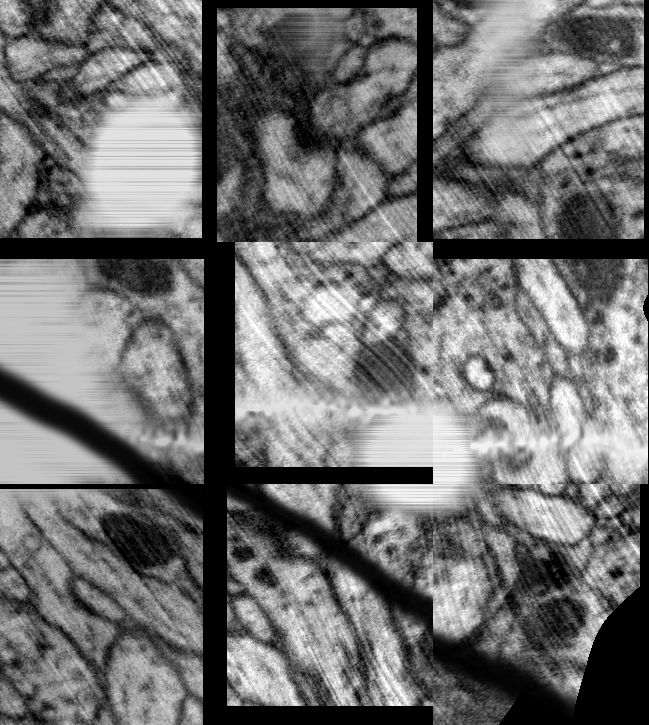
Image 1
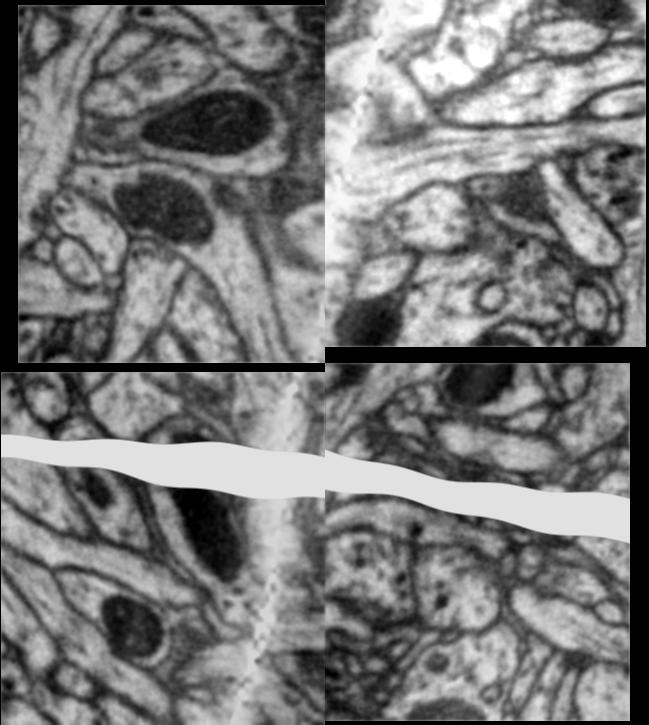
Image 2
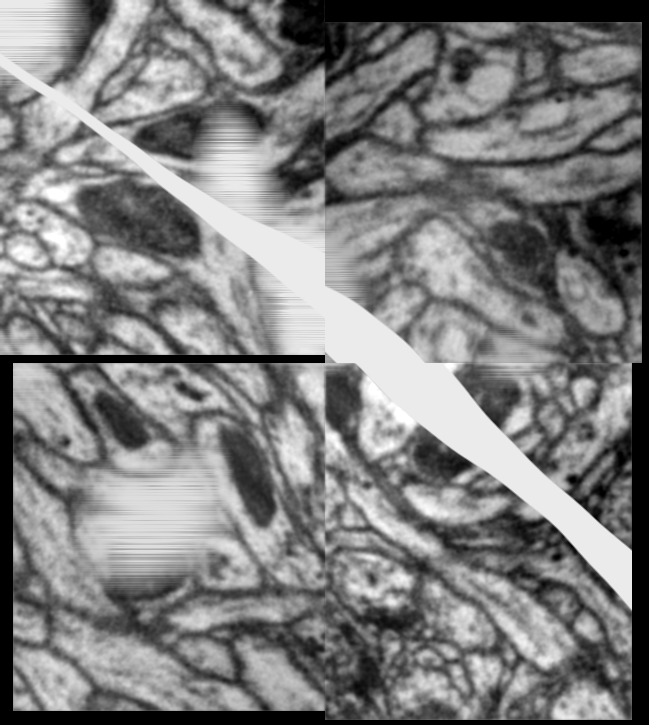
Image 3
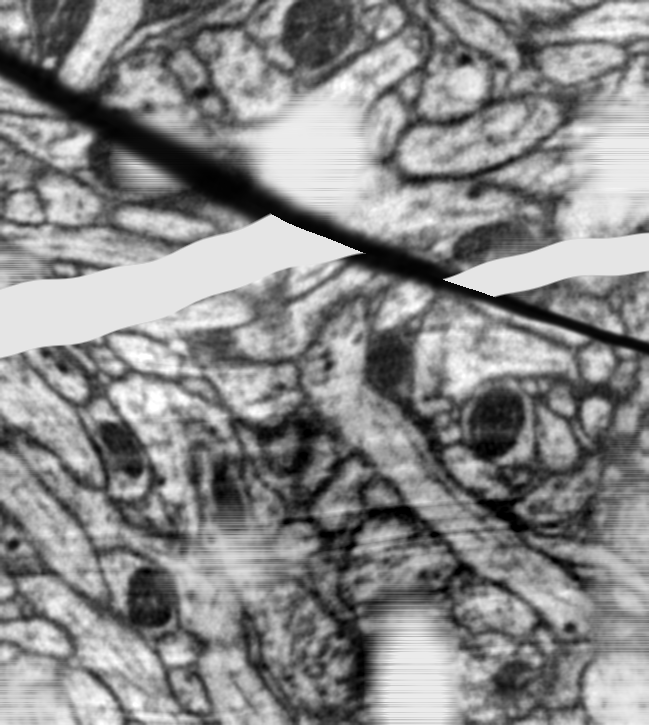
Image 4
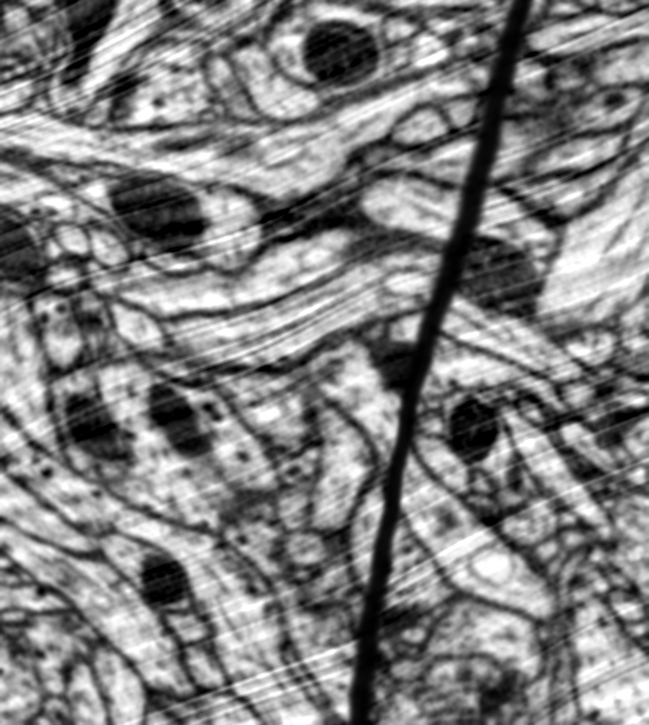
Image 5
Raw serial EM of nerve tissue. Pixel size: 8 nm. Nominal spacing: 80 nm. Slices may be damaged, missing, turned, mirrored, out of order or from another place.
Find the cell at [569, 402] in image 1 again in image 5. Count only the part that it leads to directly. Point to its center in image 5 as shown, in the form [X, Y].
[577, 395]

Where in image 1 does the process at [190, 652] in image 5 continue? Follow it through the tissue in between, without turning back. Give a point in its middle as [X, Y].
[249, 615]

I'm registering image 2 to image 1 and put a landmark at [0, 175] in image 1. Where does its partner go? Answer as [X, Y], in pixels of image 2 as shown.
[34, 143]

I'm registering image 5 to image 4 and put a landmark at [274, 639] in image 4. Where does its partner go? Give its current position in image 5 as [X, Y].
[306, 640]

